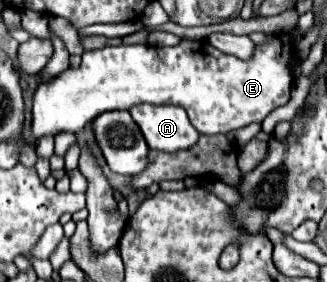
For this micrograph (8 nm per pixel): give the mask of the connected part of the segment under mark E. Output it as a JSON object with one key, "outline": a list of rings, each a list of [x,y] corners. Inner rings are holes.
{"outline":[[[267,34],[263,44],[257,44],[249,60],[237,60],[209,46],[205,40],[181,40],[177,46],[111,46],[97,52],[85,52],[77,70],[65,70],[49,86],[41,84],[33,96],[33,138],[69,130],[79,132],[87,122],[107,110],[129,110],[135,104],[177,104],[187,110],[191,124],[201,134],[233,132],[251,122],[263,122],[269,112],[289,102],[293,84],[291,64],[295,62],[295,46],[289,34]]]}

